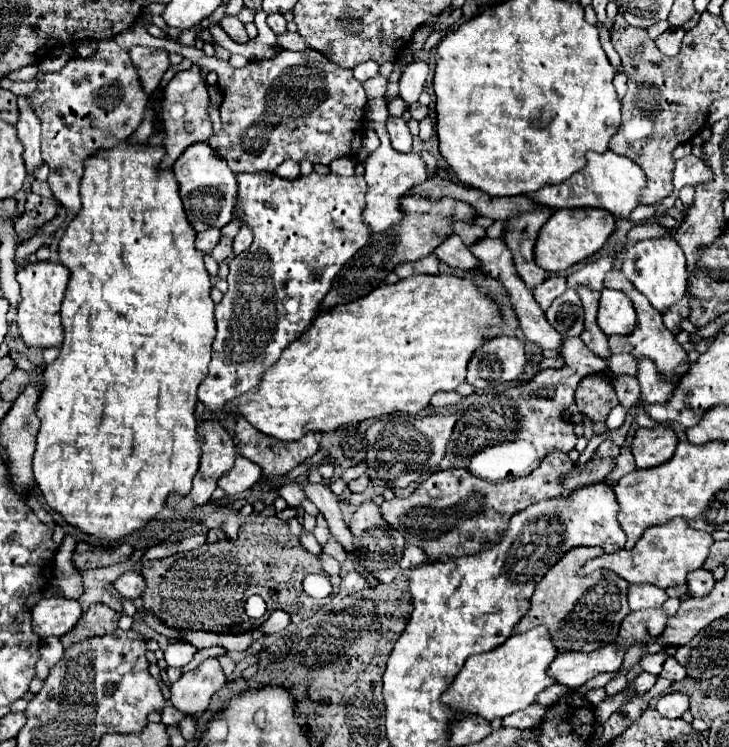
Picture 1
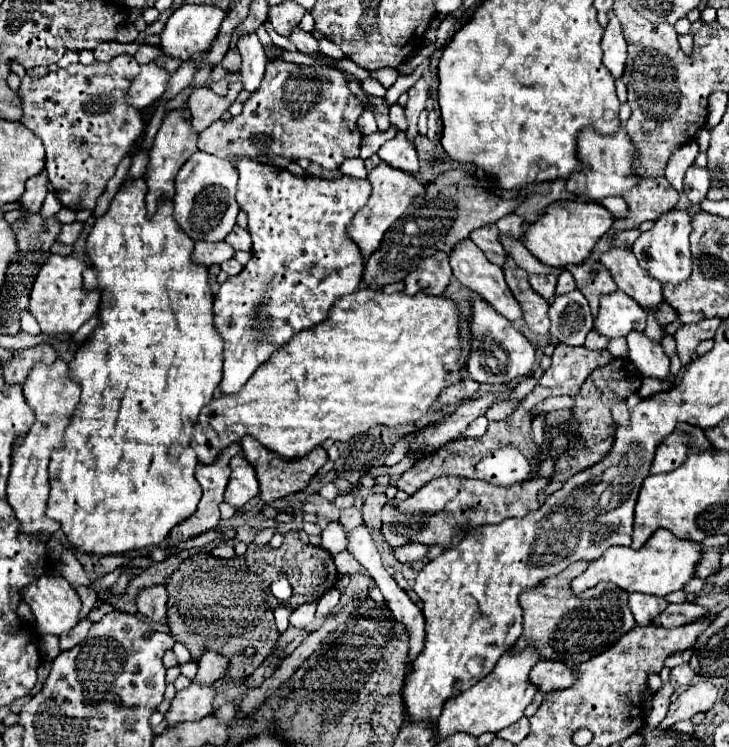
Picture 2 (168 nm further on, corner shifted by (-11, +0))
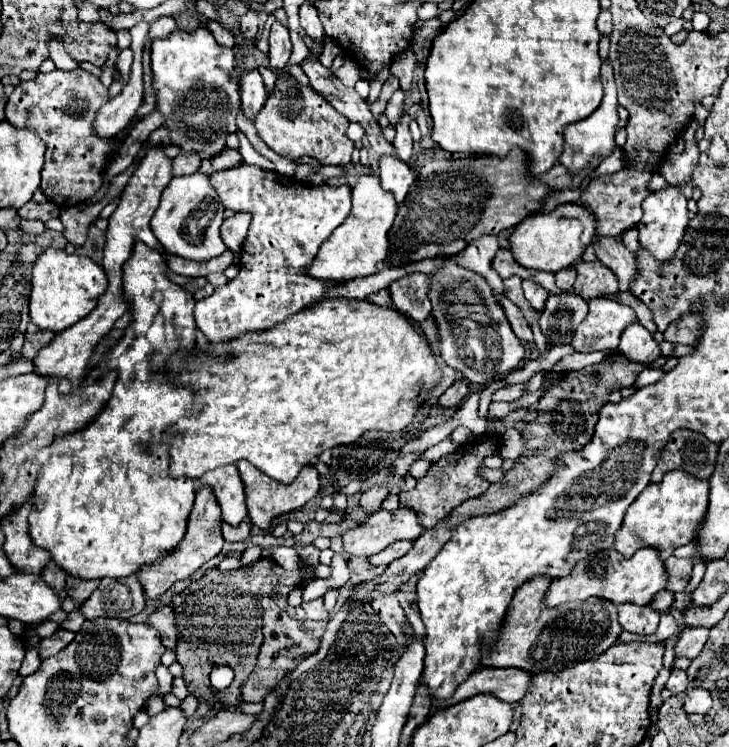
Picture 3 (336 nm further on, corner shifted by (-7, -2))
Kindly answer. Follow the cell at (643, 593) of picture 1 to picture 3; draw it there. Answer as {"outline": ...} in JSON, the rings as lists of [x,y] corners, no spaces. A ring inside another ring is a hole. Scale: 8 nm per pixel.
{"outline":[[[621,604],[619,606],[619,624],[625,632],[639,634],[639,636],[651,636],[657,632],[659,612],[651,610],[649,606]]]}

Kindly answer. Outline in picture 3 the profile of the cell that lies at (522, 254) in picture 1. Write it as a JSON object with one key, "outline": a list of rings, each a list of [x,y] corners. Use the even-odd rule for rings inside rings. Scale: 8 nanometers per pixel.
{"outline":[[[523,280],[523,294],[525,294],[525,300],[529,302],[529,306],[533,310],[543,310],[545,308],[545,300],[547,300],[547,292],[543,286],[535,284],[535,282],[529,282],[529,280]]]}

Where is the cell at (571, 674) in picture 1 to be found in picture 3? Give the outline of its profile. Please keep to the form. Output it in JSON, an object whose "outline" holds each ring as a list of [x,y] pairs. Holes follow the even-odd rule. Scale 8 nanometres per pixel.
{"outline":[[[481,668],[475,670],[461,686],[457,686],[457,692],[453,692],[453,698],[437,704],[439,708],[449,708],[453,704],[459,704],[479,692],[491,692],[499,696],[499,700],[515,704],[519,702],[531,684],[531,674],[525,670],[515,668]]]}

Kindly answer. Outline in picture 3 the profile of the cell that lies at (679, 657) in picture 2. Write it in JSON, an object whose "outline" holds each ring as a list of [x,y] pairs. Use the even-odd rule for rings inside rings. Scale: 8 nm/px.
{"outline":[[[685,628],[681,632],[679,642],[677,642],[675,654],[693,660],[701,652],[701,648],[705,646],[707,636],[709,636],[709,628]]]}

